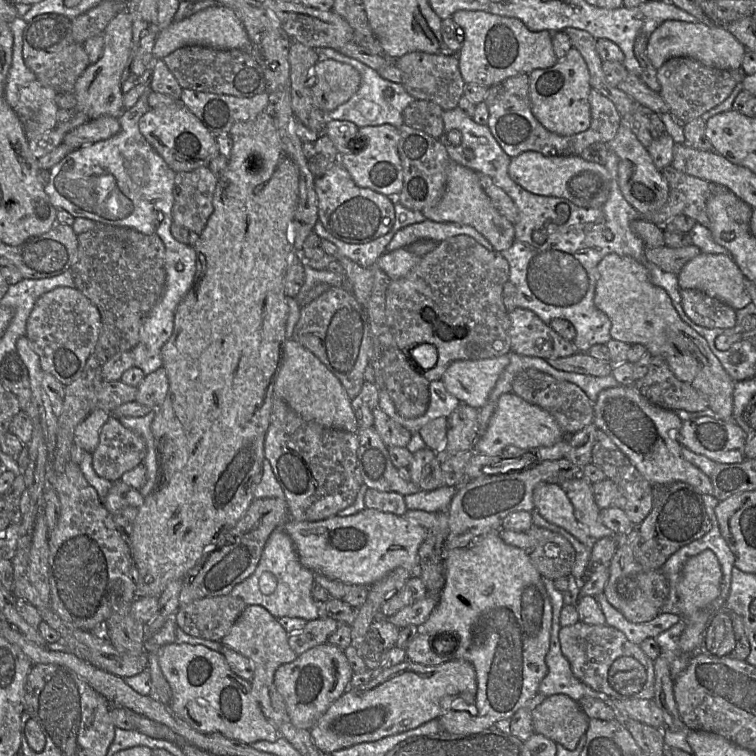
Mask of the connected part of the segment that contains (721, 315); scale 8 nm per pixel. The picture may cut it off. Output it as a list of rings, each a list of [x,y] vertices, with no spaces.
[[[681,289],[681,303],[686,315],[697,325],[709,329],[732,328],[736,310],[695,289]]]

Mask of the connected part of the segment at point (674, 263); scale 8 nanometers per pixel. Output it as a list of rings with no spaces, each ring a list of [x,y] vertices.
[[[665,245],[656,248],[645,248],[644,253],[650,263],[655,264],[665,272],[678,275],[684,265],[698,256],[701,251],[694,245],[678,248]]]

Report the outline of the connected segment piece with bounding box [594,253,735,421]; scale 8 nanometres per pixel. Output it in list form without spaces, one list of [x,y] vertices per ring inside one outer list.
[[[610,253],[599,262],[597,270],[598,279],[594,304],[611,320],[611,338],[630,345],[642,344],[651,355],[664,358],[679,380],[690,384],[707,398],[709,409],[717,414],[721,420],[733,421],[735,381],[731,379],[717,357],[712,353],[707,341],[681,319],[667,292],[652,284],[646,267],[631,257]]]

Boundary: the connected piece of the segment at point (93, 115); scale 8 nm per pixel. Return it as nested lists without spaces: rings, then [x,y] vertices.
[[[120,12],[112,18],[103,35],[104,47],[101,57],[97,62],[89,64],[75,82],[73,88],[77,101],[75,110],[72,112],[58,108],[58,122],[67,121],[77,112],[86,114],[92,120],[105,115],[118,117],[124,110],[122,73],[132,48],[132,20],[128,12]]]

